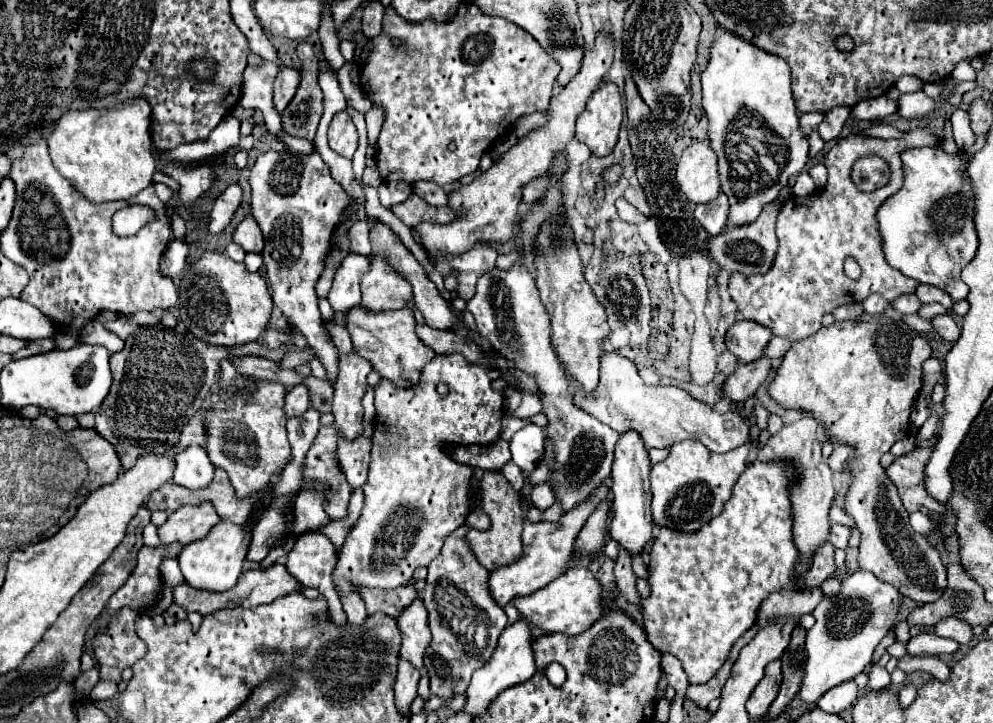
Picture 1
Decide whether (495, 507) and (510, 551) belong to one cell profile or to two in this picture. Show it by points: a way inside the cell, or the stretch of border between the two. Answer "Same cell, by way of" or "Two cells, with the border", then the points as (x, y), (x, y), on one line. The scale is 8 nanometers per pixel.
Same cell, by way of (502, 539)

